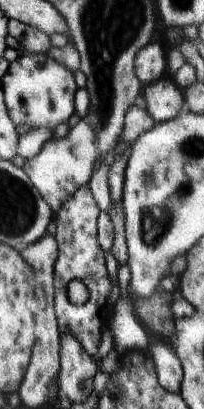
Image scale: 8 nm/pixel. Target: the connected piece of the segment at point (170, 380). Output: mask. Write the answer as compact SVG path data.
M158 339L156 344L149 345L148 351L156 362L157 378L162 388L169 392L180 393L183 369L173 346Z

